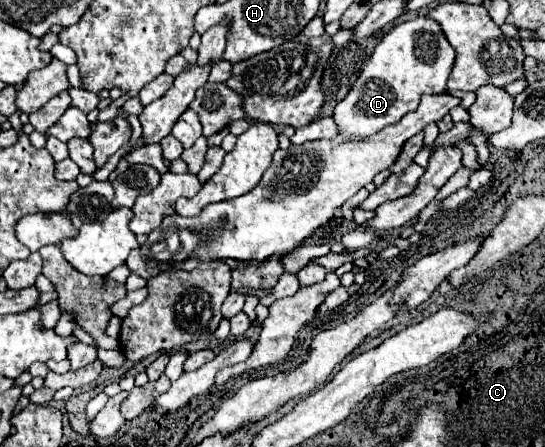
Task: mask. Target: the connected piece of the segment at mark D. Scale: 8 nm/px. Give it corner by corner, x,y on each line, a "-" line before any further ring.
416,16
408,22
394,26
374,48
356,84
348,96
334,108
334,120
340,134
366,138
398,122
404,114
412,112
422,94
440,94
446,90
446,78
454,64
456,52
450,48
440,24
428,16

